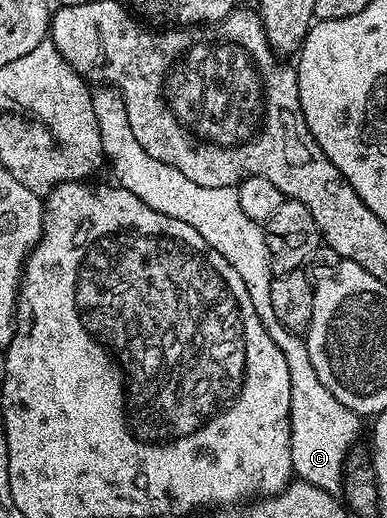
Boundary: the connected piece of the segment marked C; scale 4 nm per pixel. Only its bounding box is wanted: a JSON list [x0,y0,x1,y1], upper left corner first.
[92,87,361,495]

